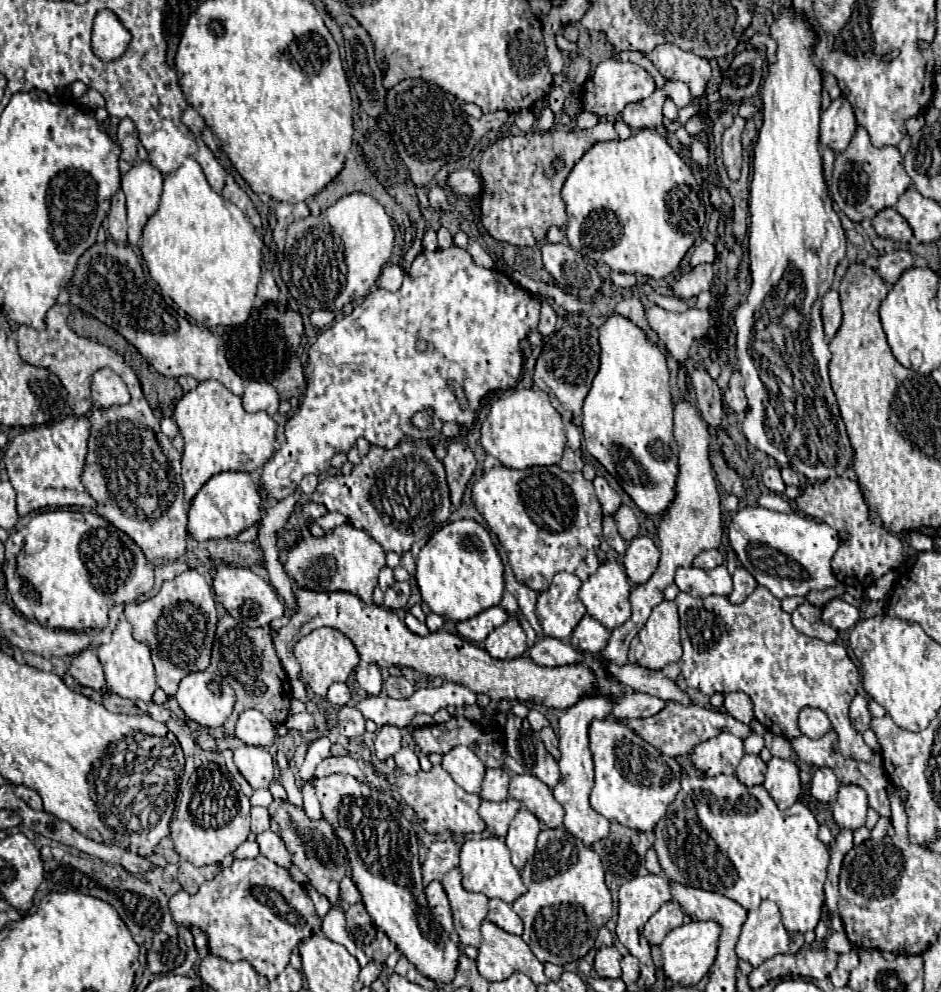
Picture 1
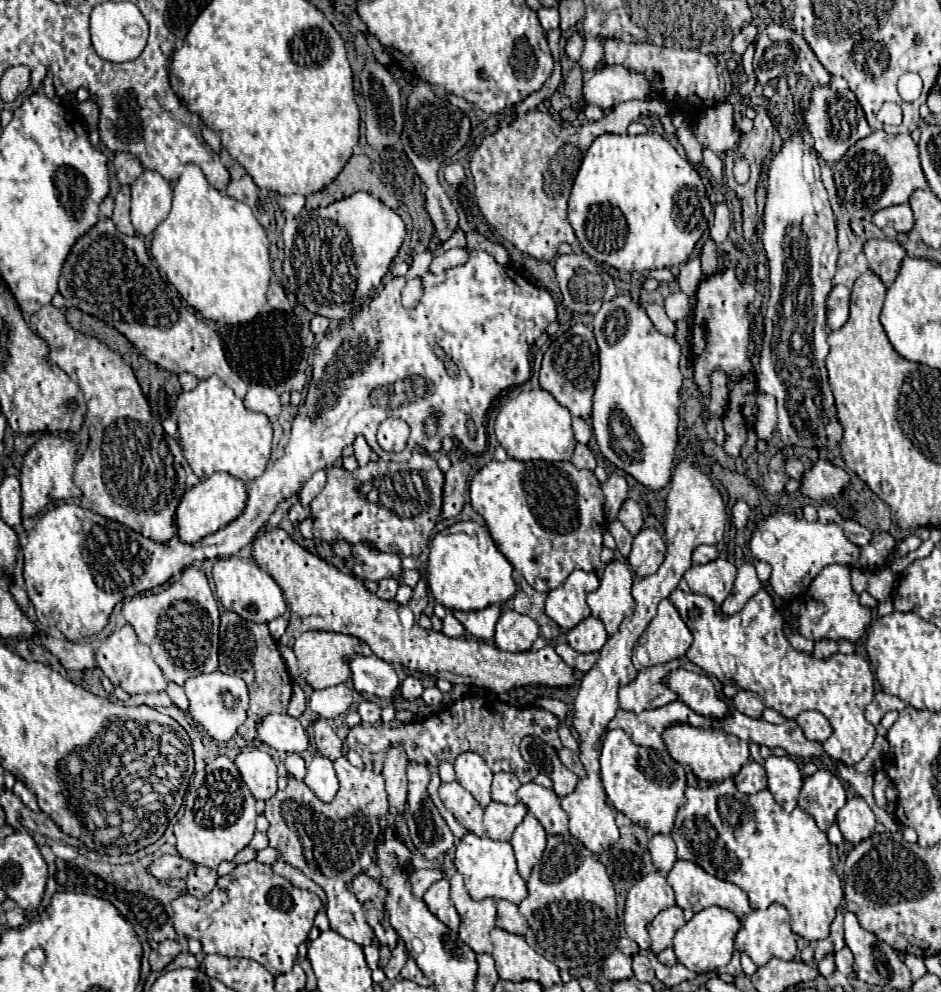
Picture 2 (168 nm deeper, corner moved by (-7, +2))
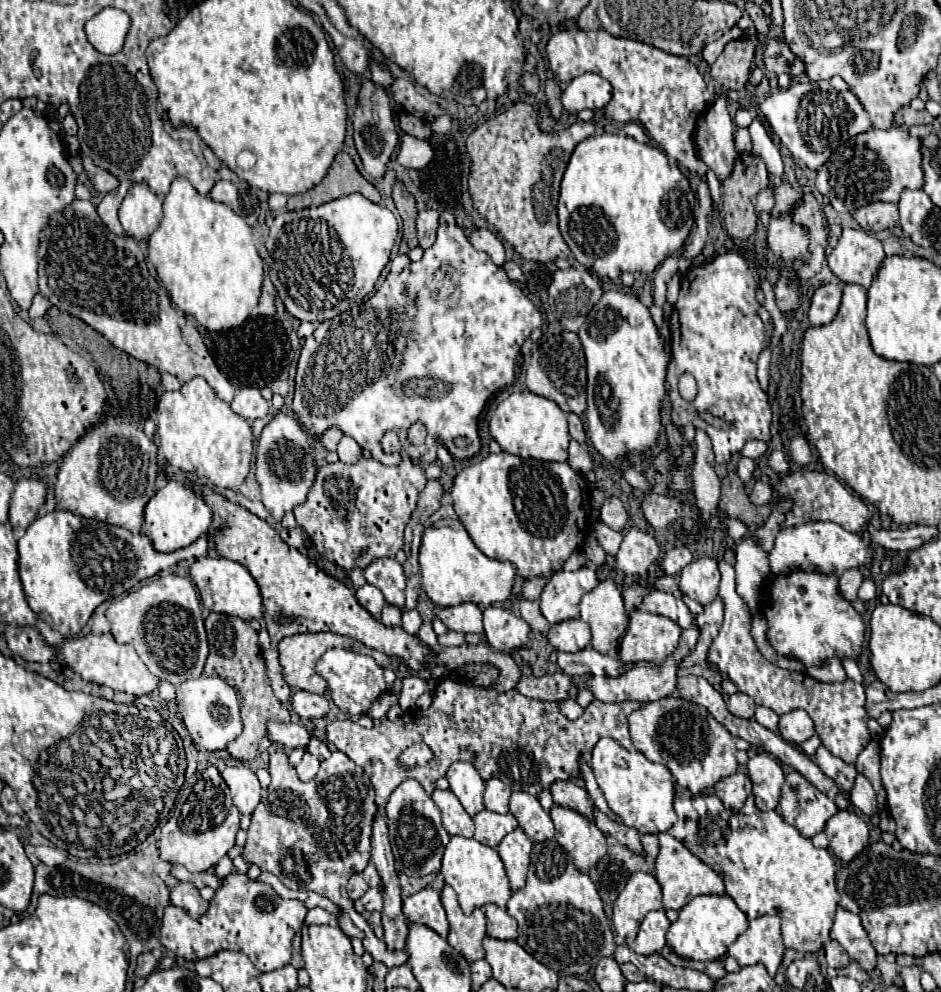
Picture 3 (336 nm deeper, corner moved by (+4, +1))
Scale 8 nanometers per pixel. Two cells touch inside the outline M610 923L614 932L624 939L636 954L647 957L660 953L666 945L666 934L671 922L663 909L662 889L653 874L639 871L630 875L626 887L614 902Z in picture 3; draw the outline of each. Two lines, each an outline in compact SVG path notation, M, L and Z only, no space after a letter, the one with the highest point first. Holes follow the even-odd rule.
M639 871L630 875L626 887L614 902L610 923L627 945L634 942L639 926L648 912L663 909L663 893L656 877Z
M664 909L648 912L642 920L636 938L629 947L636 954L650 956L660 953L666 945L666 934L671 926Z

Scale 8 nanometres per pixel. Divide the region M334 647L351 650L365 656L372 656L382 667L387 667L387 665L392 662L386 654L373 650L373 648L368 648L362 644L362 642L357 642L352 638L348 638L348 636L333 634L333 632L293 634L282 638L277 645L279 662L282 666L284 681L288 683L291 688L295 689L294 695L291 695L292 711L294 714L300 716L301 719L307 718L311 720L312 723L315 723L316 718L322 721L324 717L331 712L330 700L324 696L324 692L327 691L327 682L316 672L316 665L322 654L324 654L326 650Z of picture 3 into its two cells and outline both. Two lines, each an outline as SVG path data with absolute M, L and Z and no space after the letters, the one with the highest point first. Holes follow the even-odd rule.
M333 632L293 634L282 638L277 645L284 681L293 689L306 690L307 692L314 692L315 694L324 694L324 692L327 691L327 682L320 674L318 674L318 672L316 672L316 665L322 654L324 654L326 650L334 647L351 650L365 656L372 656L372 658L377 660L378 664L382 667L387 667L387 665L392 662L386 654L373 650L373 648L368 648L362 644L362 642L357 642L352 638L348 638L348 636L342 636L341 634L333 634Z
M295 689L294 695L291 695L291 702L293 713L301 719L311 720L312 723L315 723L316 718L322 721L331 712L330 700L324 694Z

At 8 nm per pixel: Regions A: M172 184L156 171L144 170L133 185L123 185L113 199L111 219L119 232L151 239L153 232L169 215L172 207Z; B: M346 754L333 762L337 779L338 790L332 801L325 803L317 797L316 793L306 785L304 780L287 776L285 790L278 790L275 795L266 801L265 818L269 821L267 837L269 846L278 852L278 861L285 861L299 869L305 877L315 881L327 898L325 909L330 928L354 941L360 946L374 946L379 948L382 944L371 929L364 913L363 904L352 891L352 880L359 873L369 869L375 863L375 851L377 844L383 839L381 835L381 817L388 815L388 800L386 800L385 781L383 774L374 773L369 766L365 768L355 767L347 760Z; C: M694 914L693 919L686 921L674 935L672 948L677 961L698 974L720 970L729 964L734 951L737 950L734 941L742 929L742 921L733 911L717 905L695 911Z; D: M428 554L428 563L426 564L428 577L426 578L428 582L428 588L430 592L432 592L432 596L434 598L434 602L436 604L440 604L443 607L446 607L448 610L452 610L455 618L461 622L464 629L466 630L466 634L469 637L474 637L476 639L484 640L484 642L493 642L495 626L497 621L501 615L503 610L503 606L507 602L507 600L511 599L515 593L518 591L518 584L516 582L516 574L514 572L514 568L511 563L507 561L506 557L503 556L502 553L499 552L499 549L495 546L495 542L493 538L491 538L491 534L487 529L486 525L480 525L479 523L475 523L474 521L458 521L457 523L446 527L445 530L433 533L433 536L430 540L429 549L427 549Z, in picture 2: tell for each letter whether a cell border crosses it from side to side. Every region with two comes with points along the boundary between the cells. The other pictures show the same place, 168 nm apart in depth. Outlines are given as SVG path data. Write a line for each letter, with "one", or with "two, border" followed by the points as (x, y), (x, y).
A: two, border (130, 186), (129, 217), (136, 233)
B: one
C: one
D: two, border (503, 605), (488, 604), (477, 610), (452, 610)

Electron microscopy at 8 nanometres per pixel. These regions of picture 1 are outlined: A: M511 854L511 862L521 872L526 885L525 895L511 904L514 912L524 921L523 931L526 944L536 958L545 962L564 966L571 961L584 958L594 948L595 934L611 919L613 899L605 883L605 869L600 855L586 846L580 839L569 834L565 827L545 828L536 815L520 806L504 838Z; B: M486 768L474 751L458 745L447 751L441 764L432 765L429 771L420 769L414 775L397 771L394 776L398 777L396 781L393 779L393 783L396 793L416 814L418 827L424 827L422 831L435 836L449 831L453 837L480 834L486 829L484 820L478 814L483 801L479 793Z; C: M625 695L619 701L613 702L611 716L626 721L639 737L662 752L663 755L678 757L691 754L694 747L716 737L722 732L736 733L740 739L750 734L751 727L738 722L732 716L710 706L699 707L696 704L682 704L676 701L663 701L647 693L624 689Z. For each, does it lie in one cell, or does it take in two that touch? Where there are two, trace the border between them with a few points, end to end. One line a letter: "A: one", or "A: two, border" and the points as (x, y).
A: two, border (543, 826), (536, 837), (536, 847), (533, 854), (520, 871)
B: two, border (441, 764), (467, 792), (478, 794)
C: two, border (667, 701), (655, 714), (632, 718), (626, 721)

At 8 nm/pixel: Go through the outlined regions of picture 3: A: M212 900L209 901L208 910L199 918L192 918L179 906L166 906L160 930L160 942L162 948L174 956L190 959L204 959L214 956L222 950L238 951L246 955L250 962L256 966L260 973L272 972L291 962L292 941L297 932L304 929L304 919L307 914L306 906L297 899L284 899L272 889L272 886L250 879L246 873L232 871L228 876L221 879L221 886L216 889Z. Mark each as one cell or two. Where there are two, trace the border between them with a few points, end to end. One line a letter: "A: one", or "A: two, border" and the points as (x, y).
A: one

